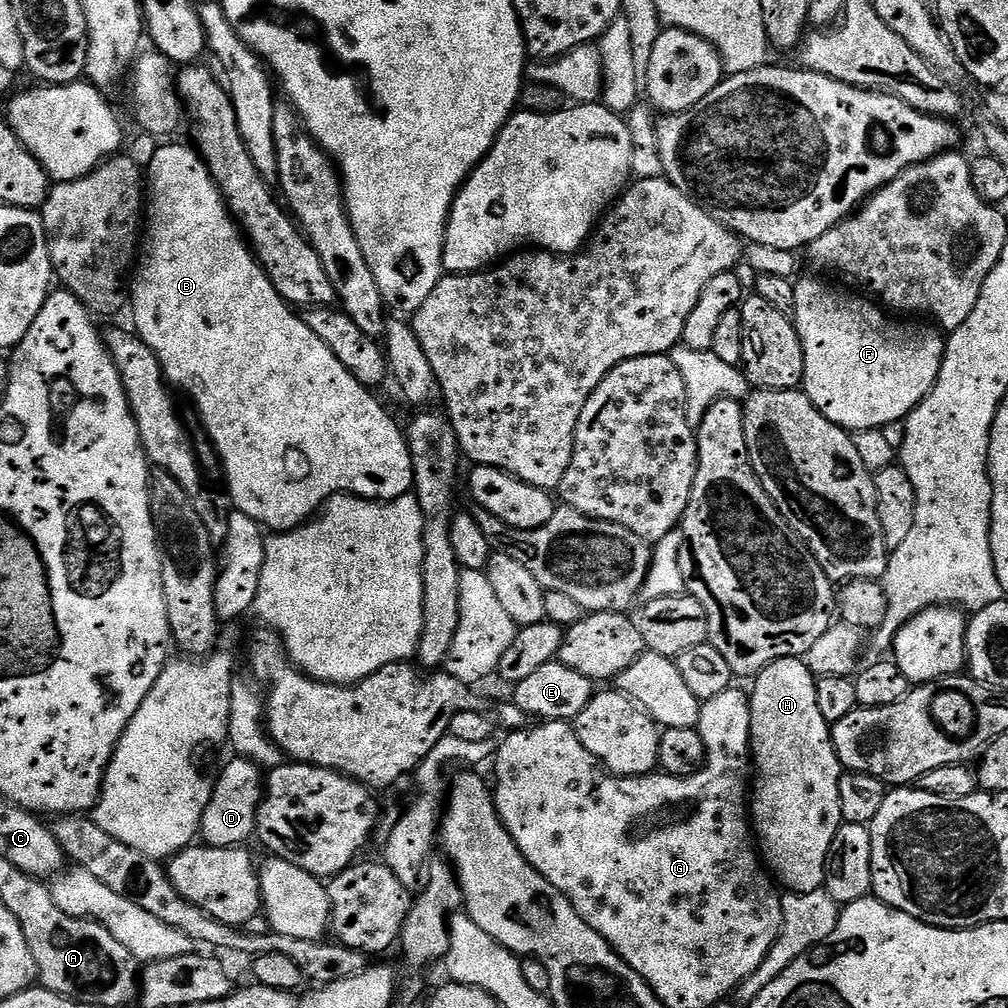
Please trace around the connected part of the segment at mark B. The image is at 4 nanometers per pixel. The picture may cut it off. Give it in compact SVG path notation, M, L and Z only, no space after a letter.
M164 142L152 156L152 165L146 168L146 184L150 189L150 203L146 208L146 227L142 232L142 247L138 252L138 263L130 280L130 306L134 310L136 335L160 359L160 368L164 371L167 383L185 388L192 395L204 424L208 427L208 436L216 443L216 452L224 463L224 472L228 475L227 495L235 511L254 518L254 522L273 533L288 532L307 524L323 509L325 503L334 495L351 494L365 500L396 500L413 491L412 451L408 448L405 433L396 425L396 420L375 400L373 393L361 386L334 358L334 353L314 335L314 330L306 326L303 315L294 311L293 305L280 297L278 290L265 274L264 267L256 259L247 239L242 235L237 223L224 203L224 196L216 185L216 180L208 173L204 161L200 159L195 147L184 144Z

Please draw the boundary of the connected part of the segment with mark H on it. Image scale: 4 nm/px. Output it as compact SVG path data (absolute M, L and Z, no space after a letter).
M791 656L785 660L775 660L769 668L765 668L759 676L755 677L756 689L751 689L750 699L752 702L752 747L750 749L751 759L754 761L754 768L760 771L760 781L754 784L754 799L750 804L750 824L754 829L755 839L758 841L758 852L766 865L767 871L777 881L784 880L789 893L808 892L819 889L824 882L824 863L826 854L830 850L830 842L834 842L834 834L839 830L842 823L840 819L840 803L838 802L838 782L842 775L840 759L832 745L832 729L822 718L818 710L818 694L816 693L817 677L813 676L803 659Z

